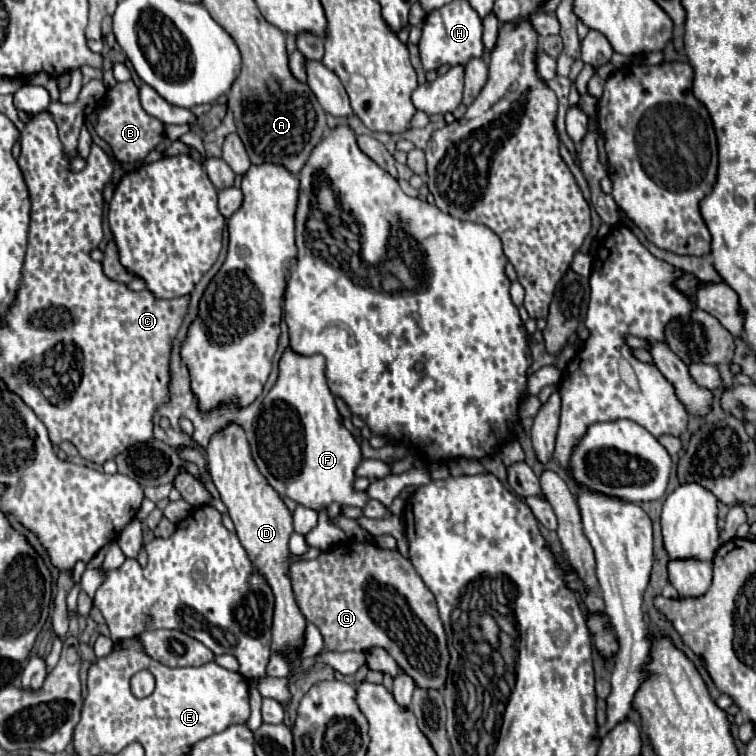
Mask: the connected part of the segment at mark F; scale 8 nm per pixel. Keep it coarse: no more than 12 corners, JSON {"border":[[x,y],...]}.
{"border":[[290,347],[252,425],[252,457],[284,497],[338,517],[360,445],[322,355]]}

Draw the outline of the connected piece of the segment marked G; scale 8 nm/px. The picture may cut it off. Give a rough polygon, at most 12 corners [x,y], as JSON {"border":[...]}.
{"border":[[346,541],[288,573],[328,651],[384,647],[444,689],[436,599],[398,549]]}

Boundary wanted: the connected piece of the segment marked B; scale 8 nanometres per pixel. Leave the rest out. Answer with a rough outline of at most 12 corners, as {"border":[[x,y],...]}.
{"border":[[134,81],[116,83],[96,133],[120,163],[146,157],[164,123],[142,109]]}

